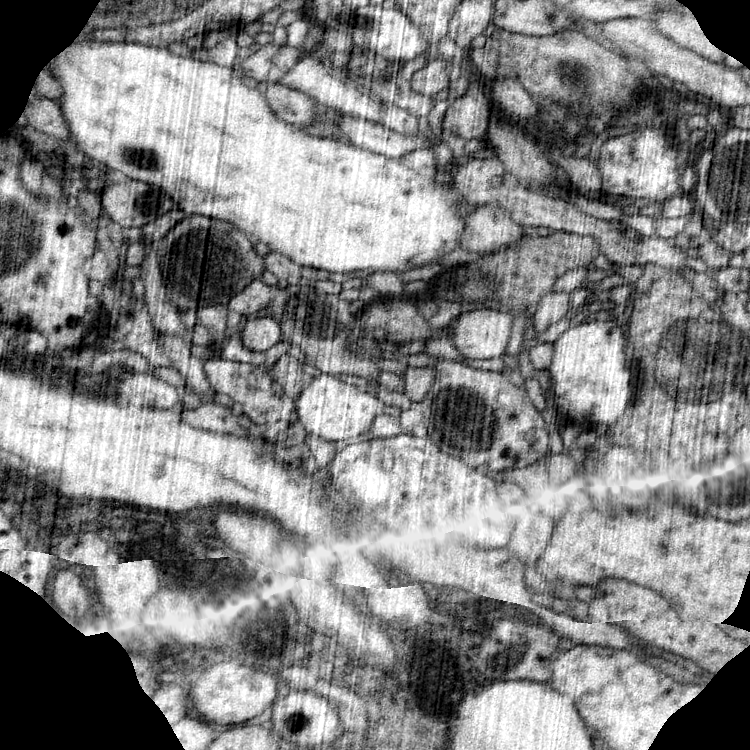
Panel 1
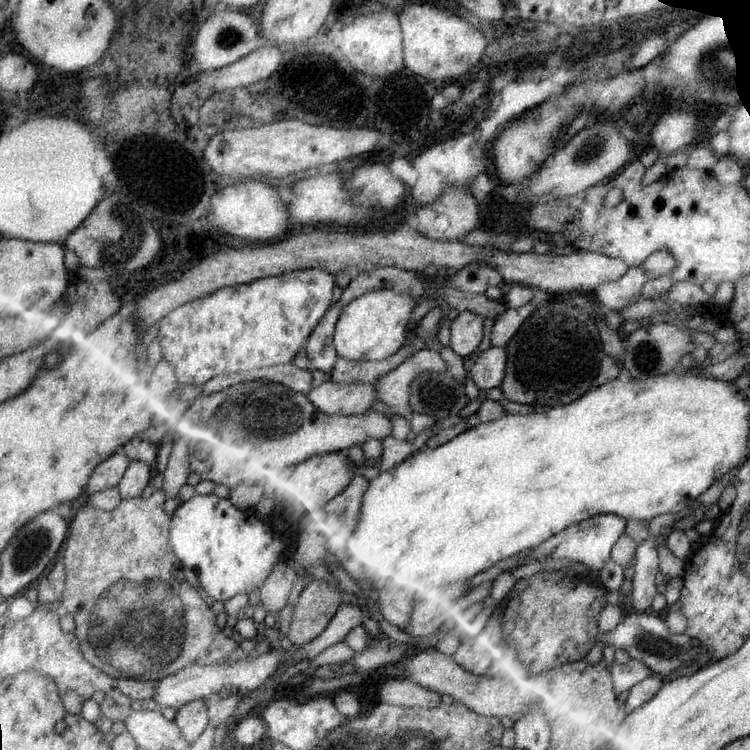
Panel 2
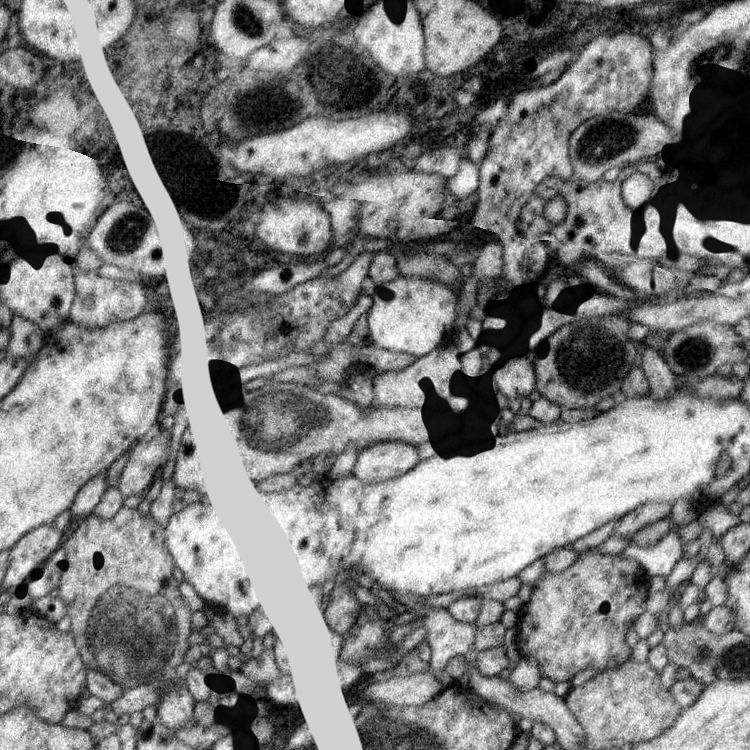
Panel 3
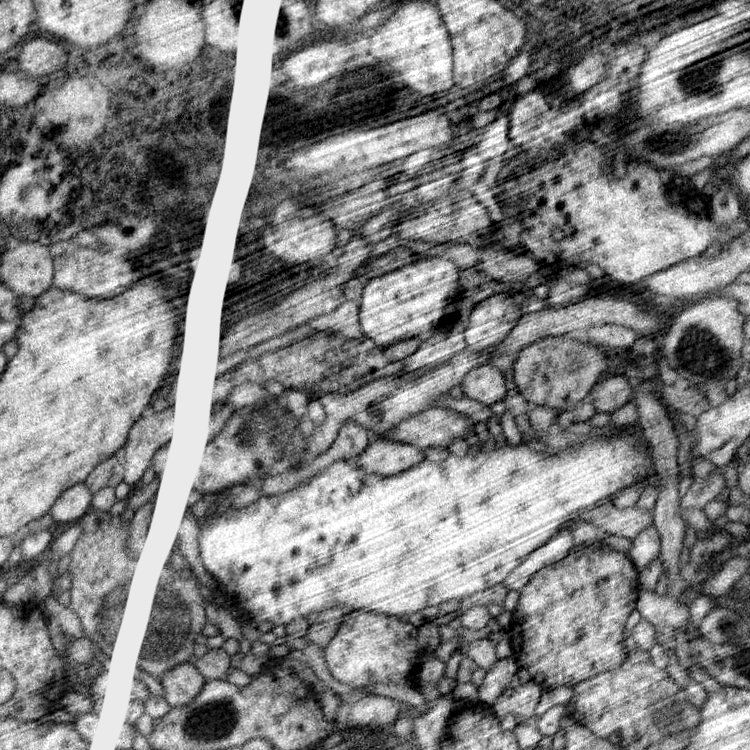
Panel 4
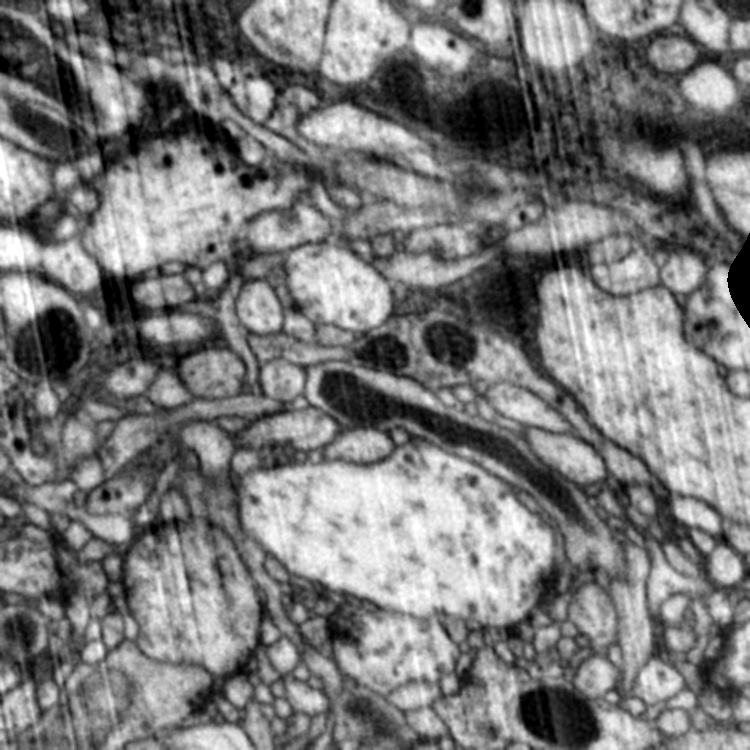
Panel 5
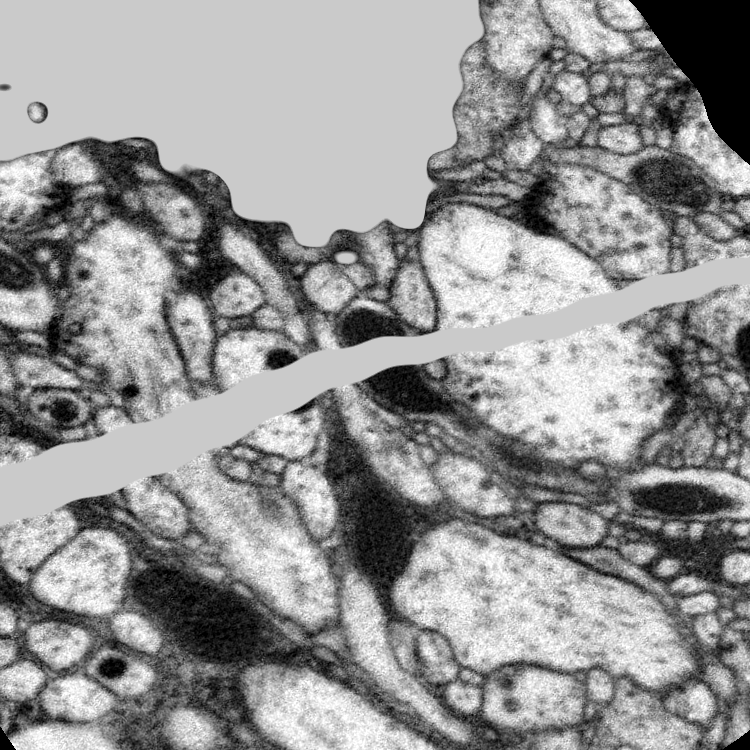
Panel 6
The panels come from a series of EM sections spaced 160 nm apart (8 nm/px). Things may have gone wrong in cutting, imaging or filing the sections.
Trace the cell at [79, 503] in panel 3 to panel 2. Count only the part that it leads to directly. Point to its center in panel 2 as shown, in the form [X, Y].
[108, 474]

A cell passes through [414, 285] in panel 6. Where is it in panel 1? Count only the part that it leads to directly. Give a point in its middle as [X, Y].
[484, 334]

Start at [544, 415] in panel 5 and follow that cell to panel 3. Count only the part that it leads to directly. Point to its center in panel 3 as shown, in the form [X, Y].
[148, 456]

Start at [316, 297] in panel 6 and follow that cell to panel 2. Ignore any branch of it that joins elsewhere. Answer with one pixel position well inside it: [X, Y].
[486, 372]

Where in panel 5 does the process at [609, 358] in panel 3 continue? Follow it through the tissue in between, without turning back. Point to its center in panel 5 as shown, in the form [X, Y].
[220, 373]

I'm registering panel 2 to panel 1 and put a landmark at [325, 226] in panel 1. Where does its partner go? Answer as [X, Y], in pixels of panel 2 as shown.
[488, 465]

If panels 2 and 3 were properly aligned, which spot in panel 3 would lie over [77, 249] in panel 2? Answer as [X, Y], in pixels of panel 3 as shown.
[82, 261]

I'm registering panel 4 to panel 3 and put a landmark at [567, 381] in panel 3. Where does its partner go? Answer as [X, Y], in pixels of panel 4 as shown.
[547, 386]

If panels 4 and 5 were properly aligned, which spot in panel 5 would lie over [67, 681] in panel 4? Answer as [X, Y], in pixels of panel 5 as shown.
[673, 683]

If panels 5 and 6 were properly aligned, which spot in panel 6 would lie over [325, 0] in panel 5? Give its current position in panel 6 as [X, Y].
[43, 564]

